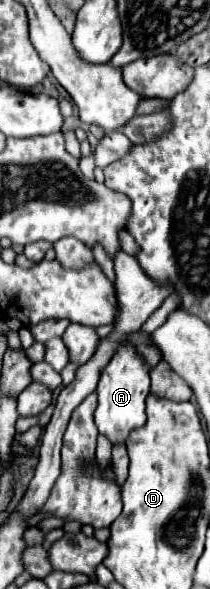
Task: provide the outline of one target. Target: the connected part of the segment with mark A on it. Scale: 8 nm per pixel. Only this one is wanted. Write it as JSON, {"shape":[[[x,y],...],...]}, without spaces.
{"shape":[[[124,346],[120,348],[120,352],[116,352],[116,356],[110,360],[108,368],[104,368],[100,376],[96,394],[98,394],[98,408],[94,412],[94,422],[98,432],[106,436],[112,446],[126,444],[130,432],[144,426],[146,422],[144,408],[146,408],[146,396],[150,394],[148,366],[142,362],[136,348]]]}

